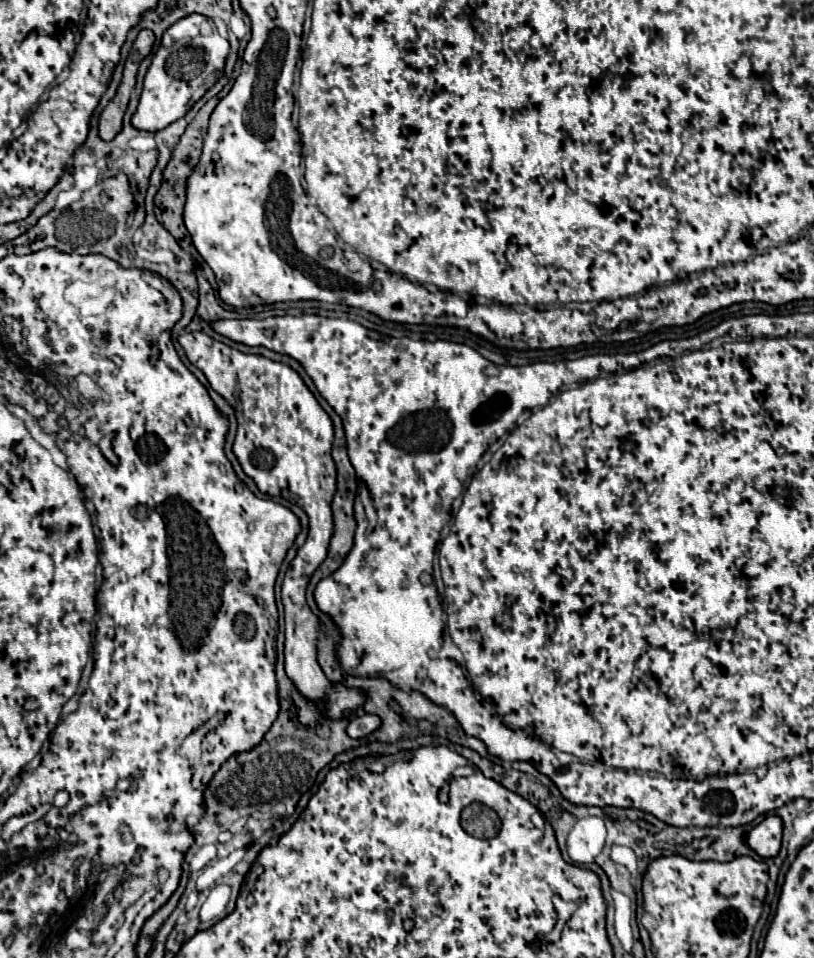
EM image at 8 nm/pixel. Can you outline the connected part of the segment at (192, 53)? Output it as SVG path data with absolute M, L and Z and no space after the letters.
M192 13L168 27L144 77L144 89L138 109L132 115L132 127L138 131L160 131L176 119L184 117L186 111L222 75L228 51L228 39L220 37L216 25L204 15Z

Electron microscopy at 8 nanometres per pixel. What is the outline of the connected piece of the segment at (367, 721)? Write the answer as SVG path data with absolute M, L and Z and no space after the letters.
M364 713L364 715L358 715L354 717L350 723L348 723L348 735L354 737L354 739L360 739L360 737L366 737L370 735L374 729L380 727L380 719L370 715L370 713Z

